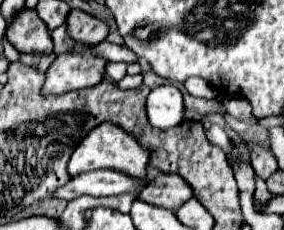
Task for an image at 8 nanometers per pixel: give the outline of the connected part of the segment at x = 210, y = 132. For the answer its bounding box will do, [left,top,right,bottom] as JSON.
[203,123,230,154]

